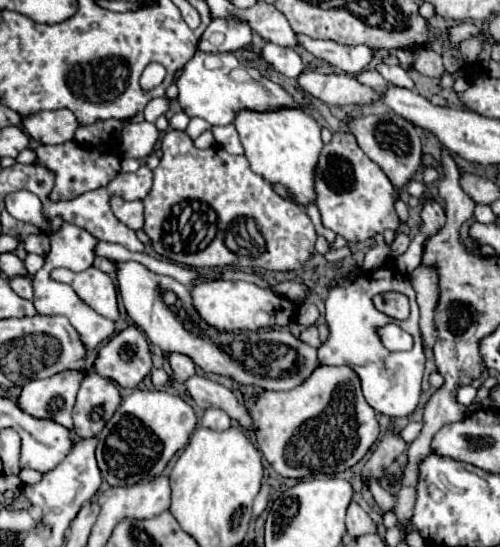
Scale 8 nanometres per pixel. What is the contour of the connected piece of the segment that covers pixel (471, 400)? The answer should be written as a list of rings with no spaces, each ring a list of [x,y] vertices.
[[[462,386],[458,390],[458,402],[464,404],[470,412],[480,410],[480,404],[476,402],[476,388],[472,388],[472,386]]]

